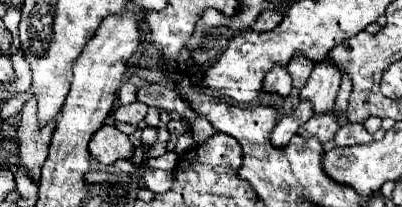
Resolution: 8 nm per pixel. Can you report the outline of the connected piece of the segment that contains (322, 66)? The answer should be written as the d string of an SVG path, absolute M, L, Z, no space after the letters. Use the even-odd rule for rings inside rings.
M329 58L315 60L313 72L307 80L307 84L301 88L299 96L301 100L311 100L315 112L329 112L335 106L337 90L341 82L341 72L329 64Z

